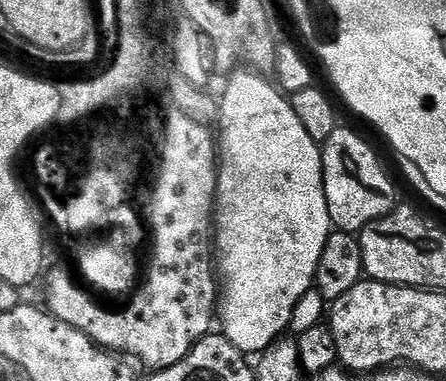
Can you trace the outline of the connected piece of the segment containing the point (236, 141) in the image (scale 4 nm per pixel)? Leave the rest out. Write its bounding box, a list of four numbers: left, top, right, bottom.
[212,72,332,356]

